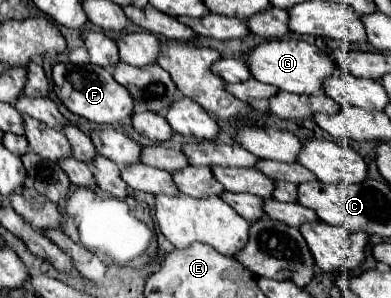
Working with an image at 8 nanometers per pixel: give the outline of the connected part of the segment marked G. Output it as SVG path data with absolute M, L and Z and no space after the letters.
M293 38L265 40L255 48L251 48L247 54L243 54L241 58L249 64L247 68L251 70L251 76L255 80L273 84L279 90L293 92L293 94L315 94L323 88L323 80L337 72L337 64L325 52L321 52L313 44L307 44L303 40L293 40Z

